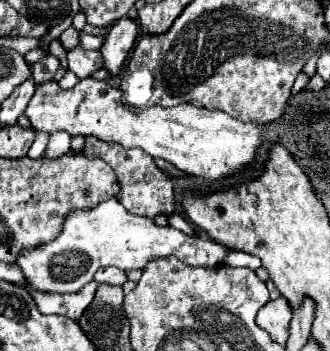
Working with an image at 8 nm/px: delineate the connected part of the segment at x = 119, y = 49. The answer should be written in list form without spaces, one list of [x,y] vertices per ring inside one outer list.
[[[123,17],[123,19],[115,21],[115,25],[107,33],[105,43],[101,47],[103,63],[105,63],[105,69],[109,71],[111,77],[119,75],[119,71],[123,67],[123,61],[127,59],[131,47],[135,45],[135,39],[137,39],[135,21],[131,21],[129,17]]]

